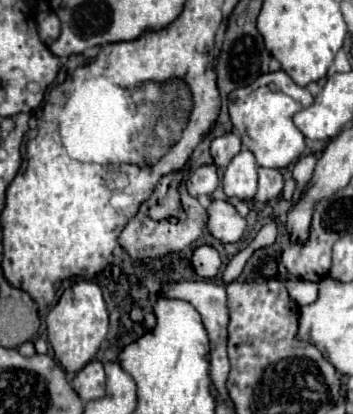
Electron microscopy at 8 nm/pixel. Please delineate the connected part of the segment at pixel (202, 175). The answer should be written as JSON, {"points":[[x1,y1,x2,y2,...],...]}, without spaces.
{"points":[[200,166,192,172,192,176,188,178,188,192,192,196,210,196,216,186,218,186,218,174,216,174,216,166]]}

